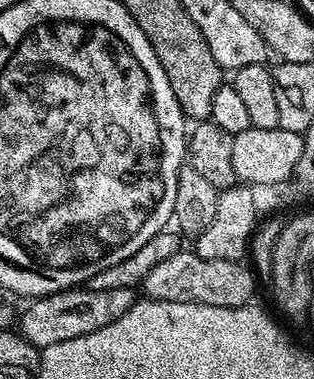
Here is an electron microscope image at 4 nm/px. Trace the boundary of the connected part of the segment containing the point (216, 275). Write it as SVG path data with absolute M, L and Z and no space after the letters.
M181 248L174 256L156 265L142 284L144 298L159 302L201 302L211 306L247 306L253 301L258 278L243 261L202 260L195 249Z

